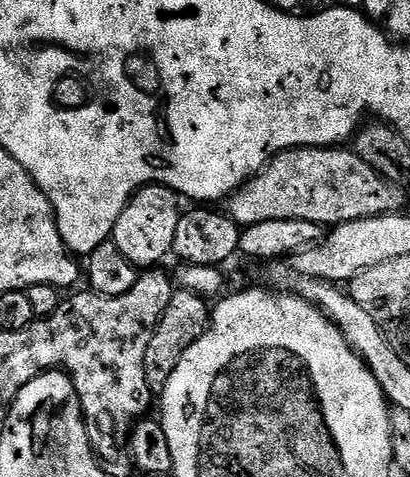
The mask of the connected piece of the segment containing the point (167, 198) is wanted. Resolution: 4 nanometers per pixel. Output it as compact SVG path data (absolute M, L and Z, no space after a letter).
M145 185L137 190L123 207L111 239L115 247L119 247L119 251L123 251L124 257L132 265L136 265L138 270L148 271L160 266L160 261L172 254L175 230L179 227L183 212L180 203L182 204L179 194L173 189L168 189L166 185Z

